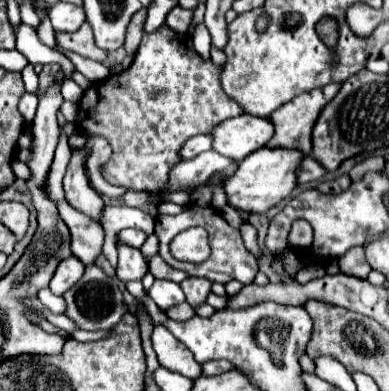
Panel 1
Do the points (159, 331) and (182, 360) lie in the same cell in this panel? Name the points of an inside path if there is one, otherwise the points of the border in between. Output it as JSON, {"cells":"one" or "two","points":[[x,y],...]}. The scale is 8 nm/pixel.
{"cells":"one","points":[[165,350]]}

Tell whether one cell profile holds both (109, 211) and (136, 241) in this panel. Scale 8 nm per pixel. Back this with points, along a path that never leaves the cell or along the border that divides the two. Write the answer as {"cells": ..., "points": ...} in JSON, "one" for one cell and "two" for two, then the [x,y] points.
{"cells":"two","points":[[117,247],[117,245],[115,245],[115,235],[124,228],[139,228],[140,230],[143,230],[145,233],[148,234]]}

